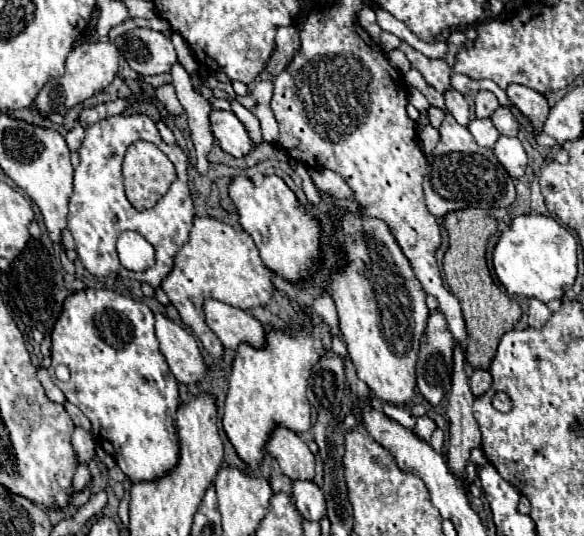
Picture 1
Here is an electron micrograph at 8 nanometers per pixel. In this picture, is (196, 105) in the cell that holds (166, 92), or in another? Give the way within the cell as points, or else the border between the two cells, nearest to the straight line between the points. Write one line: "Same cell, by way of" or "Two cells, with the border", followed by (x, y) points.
Two cells, with the border (172, 83), (174, 84), (178, 101), (182, 105), (184, 111)

